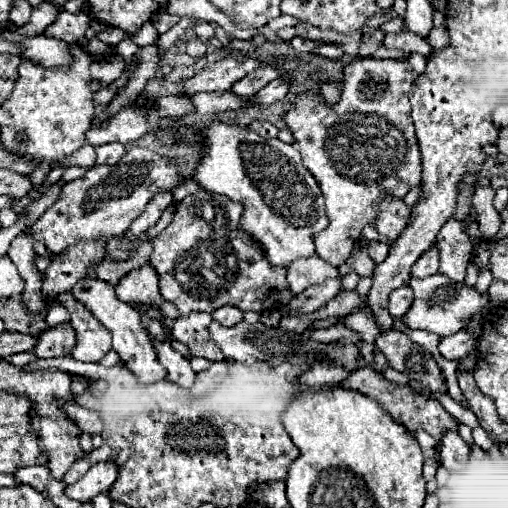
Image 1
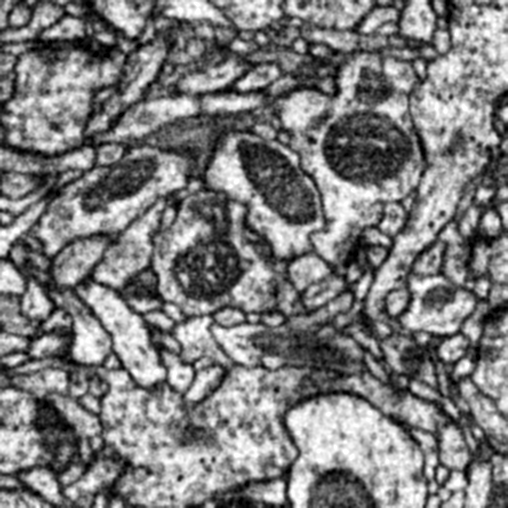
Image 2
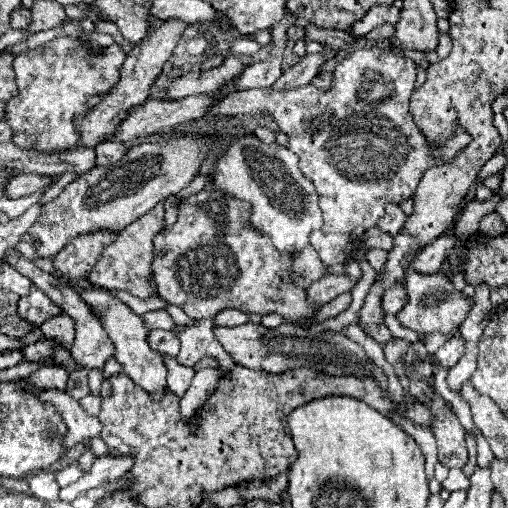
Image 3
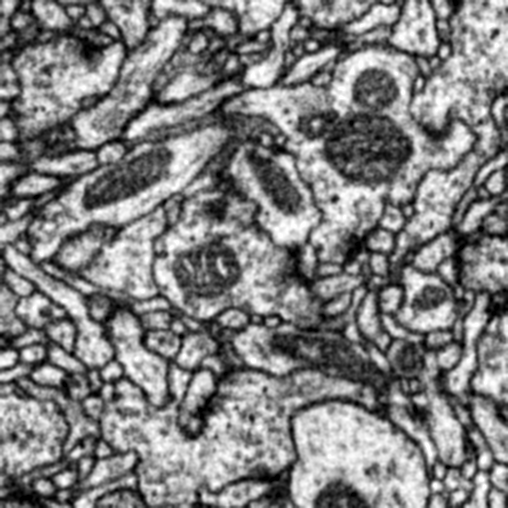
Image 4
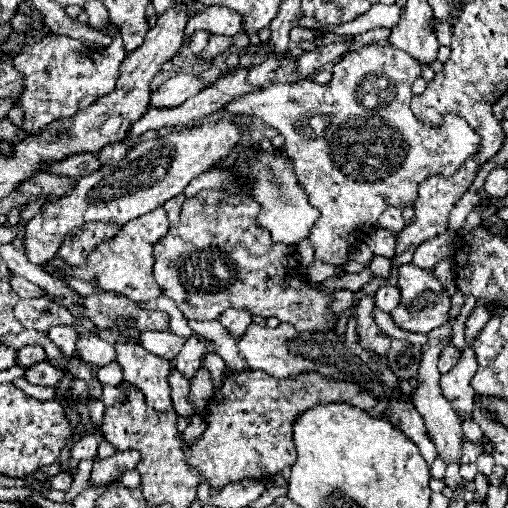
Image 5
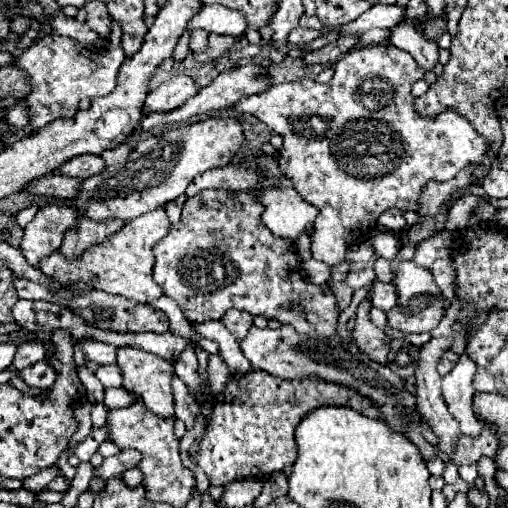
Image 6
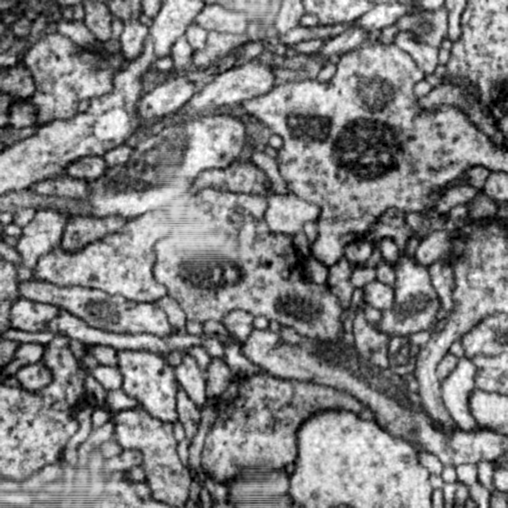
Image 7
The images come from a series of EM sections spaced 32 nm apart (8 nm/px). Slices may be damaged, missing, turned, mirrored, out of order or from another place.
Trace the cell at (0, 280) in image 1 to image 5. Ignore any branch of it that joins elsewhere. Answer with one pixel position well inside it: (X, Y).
(26, 290)

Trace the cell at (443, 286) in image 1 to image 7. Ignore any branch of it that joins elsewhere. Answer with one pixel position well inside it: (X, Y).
(417, 305)

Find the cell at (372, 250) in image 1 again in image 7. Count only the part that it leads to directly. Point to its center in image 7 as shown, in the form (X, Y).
(385, 272)

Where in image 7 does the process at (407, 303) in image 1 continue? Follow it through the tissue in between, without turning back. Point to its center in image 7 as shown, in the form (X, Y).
(381, 296)

